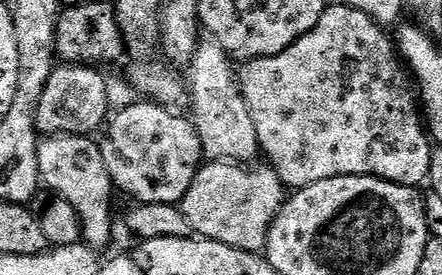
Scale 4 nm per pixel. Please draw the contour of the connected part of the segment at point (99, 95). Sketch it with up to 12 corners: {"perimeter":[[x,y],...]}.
{"perimeter":[[59,64],[39,134],[97,134],[112,113],[98,67]]}

